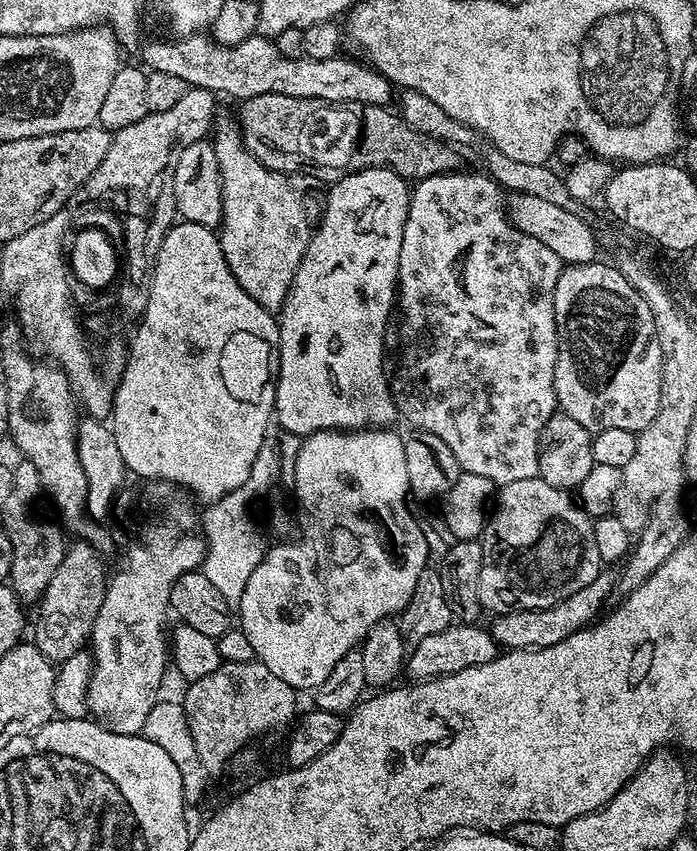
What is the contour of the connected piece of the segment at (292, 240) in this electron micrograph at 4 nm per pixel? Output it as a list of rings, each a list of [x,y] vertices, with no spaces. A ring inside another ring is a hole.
[[[217,119],[210,139],[218,158],[222,182],[222,218],[218,235],[222,254],[226,254],[226,266],[230,266],[230,274],[238,278],[238,286],[242,286],[242,290],[246,290],[254,302],[258,302],[268,312],[279,313],[314,231],[313,225],[308,225],[308,212],[304,209],[304,195],[308,192],[304,184],[307,183],[295,175],[275,172],[262,166],[262,162],[258,162],[258,158],[254,158],[254,154],[250,154],[244,147],[235,119]]]

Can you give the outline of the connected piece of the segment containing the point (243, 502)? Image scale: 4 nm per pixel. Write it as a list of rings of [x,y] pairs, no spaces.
[[[266,442],[258,450],[254,458],[254,465],[250,470],[250,478],[238,490],[224,495],[221,500],[209,503],[205,512],[202,512],[202,532],[206,537],[208,552],[204,556],[202,570],[206,578],[218,589],[218,594],[226,598],[230,606],[239,605],[242,590],[264,557],[266,551],[265,535],[258,532],[256,518],[252,512],[258,498],[262,497],[274,484],[277,485],[280,477],[280,456],[277,447]]]

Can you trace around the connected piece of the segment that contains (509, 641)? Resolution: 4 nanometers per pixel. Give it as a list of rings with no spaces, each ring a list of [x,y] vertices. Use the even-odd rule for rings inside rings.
[[[601,570],[590,586],[582,586],[570,598],[562,598],[549,608],[535,608],[521,612],[501,612],[491,617],[490,631],[501,649],[513,648],[545,648],[554,646],[554,642],[562,642],[562,638],[570,638],[578,630],[588,627],[601,613],[604,599],[618,588],[618,576],[615,571]]]

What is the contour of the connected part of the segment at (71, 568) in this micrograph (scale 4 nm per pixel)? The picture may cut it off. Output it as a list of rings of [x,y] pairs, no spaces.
[[[87,542],[69,543],[64,550],[64,557],[54,570],[54,578],[50,578],[50,586],[46,586],[43,596],[38,601],[40,613],[36,616],[36,649],[59,666],[91,641],[94,630],[94,618],[98,618],[98,610],[102,610],[104,593],[108,591],[104,564],[100,561],[101,553]]]

